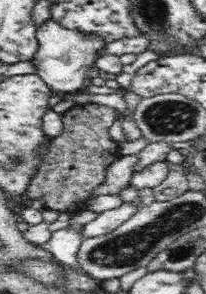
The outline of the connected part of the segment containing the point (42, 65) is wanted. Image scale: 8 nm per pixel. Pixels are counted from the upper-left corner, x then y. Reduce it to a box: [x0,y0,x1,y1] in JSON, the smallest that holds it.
[32,18,106,94]

